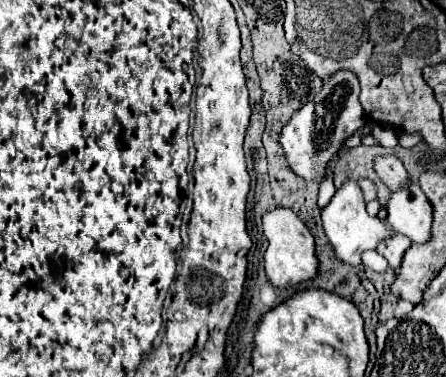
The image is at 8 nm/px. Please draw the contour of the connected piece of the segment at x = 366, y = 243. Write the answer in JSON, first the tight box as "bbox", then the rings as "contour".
{"bbox":[322,179,392,267],"contour":[[[348,179],[346,183],[342,183],[340,189],[336,189],[330,203],[322,209],[322,223],[324,223],[328,241],[336,251],[336,257],[354,267],[358,267],[362,263],[360,257],[364,251],[376,249],[380,241],[386,241],[392,237],[392,229],[386,221],[382,221],[376,215],[374,217],[368,215],[366,203],[364,203],[364,193],[362,193],[358,181],[354,181],[354,179]]]}

